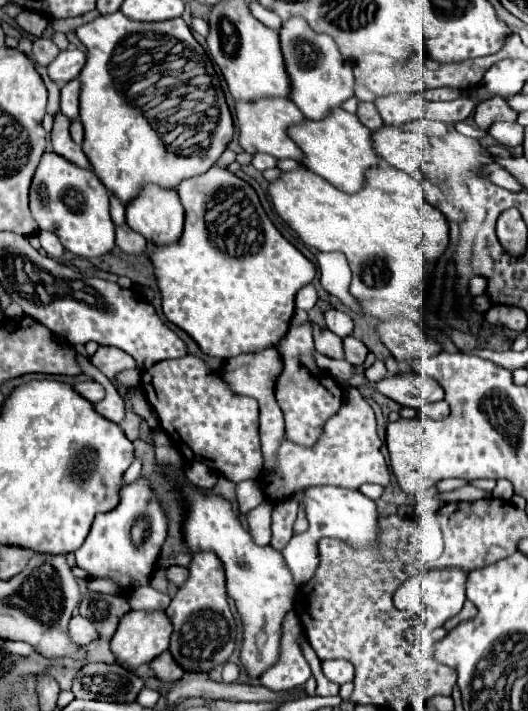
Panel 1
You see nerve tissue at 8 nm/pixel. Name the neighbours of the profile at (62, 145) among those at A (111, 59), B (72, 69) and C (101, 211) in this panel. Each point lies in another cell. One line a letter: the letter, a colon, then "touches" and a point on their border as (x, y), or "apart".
A: touches (85, 156)
B: apart
C: touches (68, 159)

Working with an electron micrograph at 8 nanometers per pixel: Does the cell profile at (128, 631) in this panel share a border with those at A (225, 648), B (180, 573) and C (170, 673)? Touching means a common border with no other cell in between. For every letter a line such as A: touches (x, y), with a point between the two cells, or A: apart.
A: touches (172, 628)
B: apart
C: touches (157, 656)

